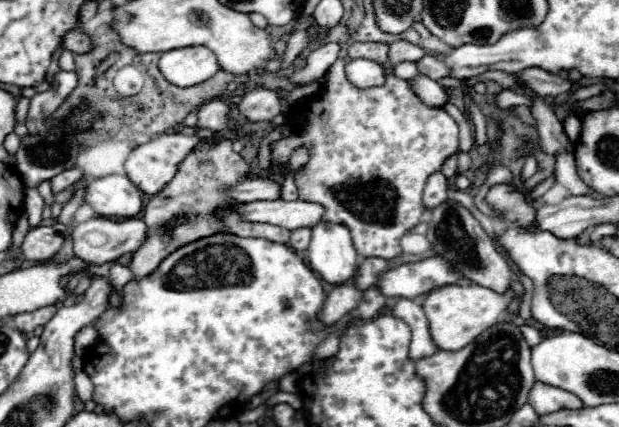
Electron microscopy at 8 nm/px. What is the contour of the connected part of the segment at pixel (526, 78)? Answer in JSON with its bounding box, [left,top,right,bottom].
[519,68,573,98]

